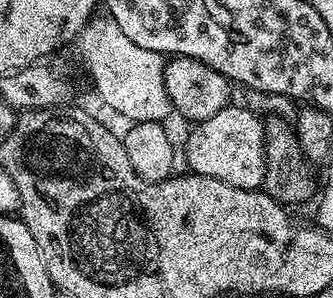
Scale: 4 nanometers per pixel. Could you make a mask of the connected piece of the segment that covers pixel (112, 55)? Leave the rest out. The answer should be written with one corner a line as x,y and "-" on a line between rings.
93,16
85,24
84,30
80,33
78,47
84,53
84,62
88,65
88,74
92,77
92,82
96,85
96,94
113,110
116,114
121,114
124,118
129,118
129,123
137,122
158,122
163,123
167,114
173,113
170,104
170,96
166,94
166,84
164,83
164,63
165,55
154,52
150,48
138,48
122,28
113,18
107,16

